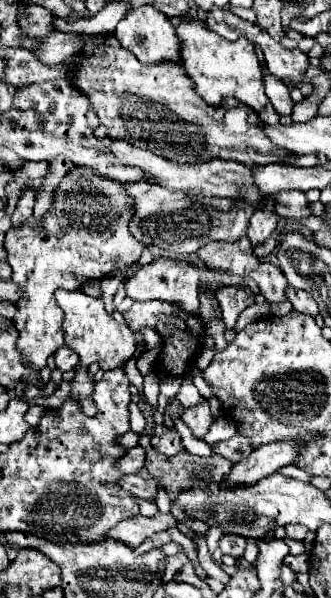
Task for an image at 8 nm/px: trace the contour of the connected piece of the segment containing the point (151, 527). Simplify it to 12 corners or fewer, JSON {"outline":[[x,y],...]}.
{"outline":[[171,513],[131,517],[109,537],[139,547],[147,537],[177,527]]}

